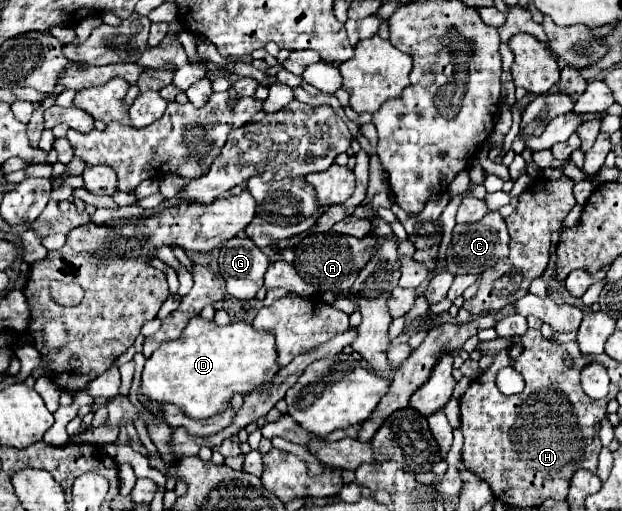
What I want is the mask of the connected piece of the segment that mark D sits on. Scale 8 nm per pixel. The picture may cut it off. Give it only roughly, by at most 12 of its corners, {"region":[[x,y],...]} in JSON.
{"region":[[194,317],[140,391],[208,419],[278,371],[272,333]]}

